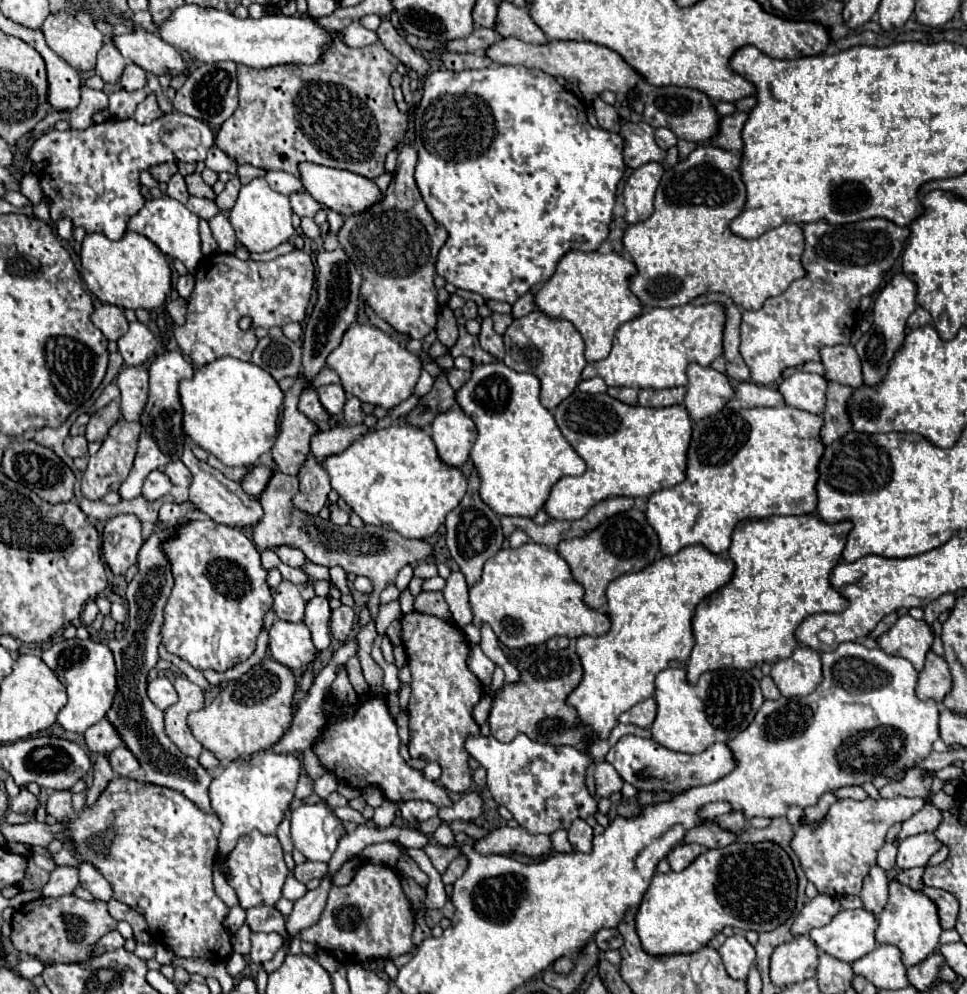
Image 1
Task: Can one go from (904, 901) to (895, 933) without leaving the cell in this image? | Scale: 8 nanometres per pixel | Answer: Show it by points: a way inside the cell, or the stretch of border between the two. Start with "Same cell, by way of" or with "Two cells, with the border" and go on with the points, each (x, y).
Same cell, by way of (902, 917)

